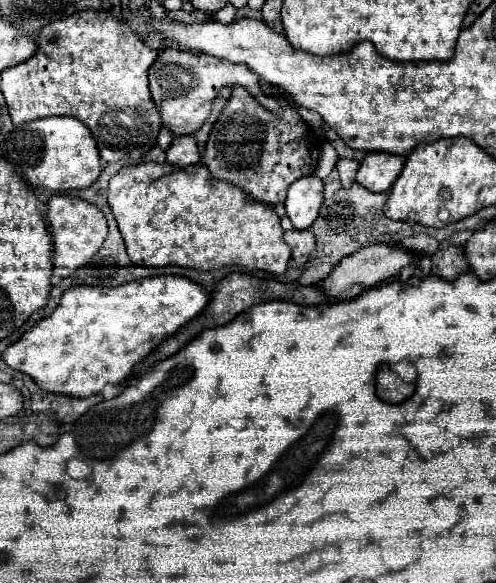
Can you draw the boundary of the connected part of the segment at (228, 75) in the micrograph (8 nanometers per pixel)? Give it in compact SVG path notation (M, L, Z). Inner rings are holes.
M164 48L158 54L156 62L150 66L148 80L150 80L150 94L154 100L154 106L160 110L162 124L170 128L174 136L194 134L196 130L200 130L200 126L210 114L212 98L218 94L222 86L242 84L264 108L268 108L270 112L278 112L278 104L260 92L258 76L252 70L244 68L242 64L230 64L226 60L210 58L206 54L190 54L178 48Z

